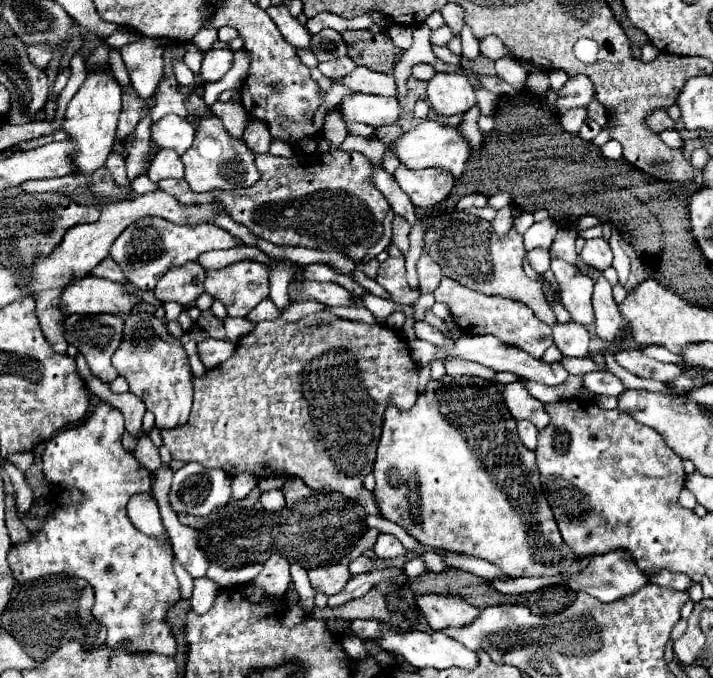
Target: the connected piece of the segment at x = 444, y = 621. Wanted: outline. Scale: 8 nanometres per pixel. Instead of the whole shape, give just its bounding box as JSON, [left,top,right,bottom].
[416,597,480,631]

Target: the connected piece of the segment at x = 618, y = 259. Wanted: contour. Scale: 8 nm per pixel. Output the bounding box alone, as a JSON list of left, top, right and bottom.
[608,222,630,285]

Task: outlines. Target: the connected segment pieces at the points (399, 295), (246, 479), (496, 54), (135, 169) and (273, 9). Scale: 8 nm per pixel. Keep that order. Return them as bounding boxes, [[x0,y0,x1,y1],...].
[[376,257,420,305],[232,471,258,499],[479,35,511,61],[124,117,150,179],[266,5,310,47]]

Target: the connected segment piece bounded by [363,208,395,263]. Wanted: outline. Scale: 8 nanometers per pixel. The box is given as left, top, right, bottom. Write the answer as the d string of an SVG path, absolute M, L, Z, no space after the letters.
M390 208L388 213L387 213L387 216L383 222L384 235L376 244L374 244L372 247L370 247L370 249L368 249L368 252L367 252L367 254L363 260L363 263L368 262L372 258L375 258L388 245L390 245L391 235L392 235L391 221L392 221L394 216L395 216L395 213L392 210L392 208Z

